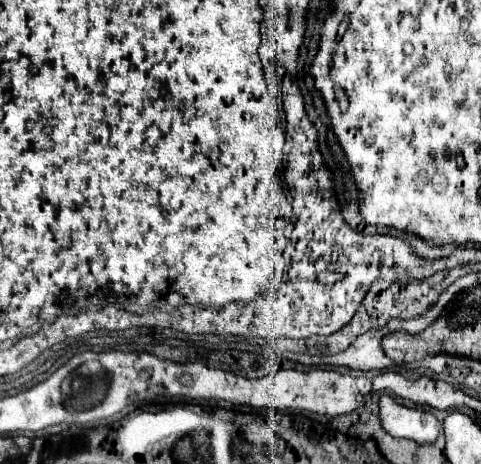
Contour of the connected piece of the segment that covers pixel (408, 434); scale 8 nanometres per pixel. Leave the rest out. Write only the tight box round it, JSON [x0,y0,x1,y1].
[380,396,438,444]

